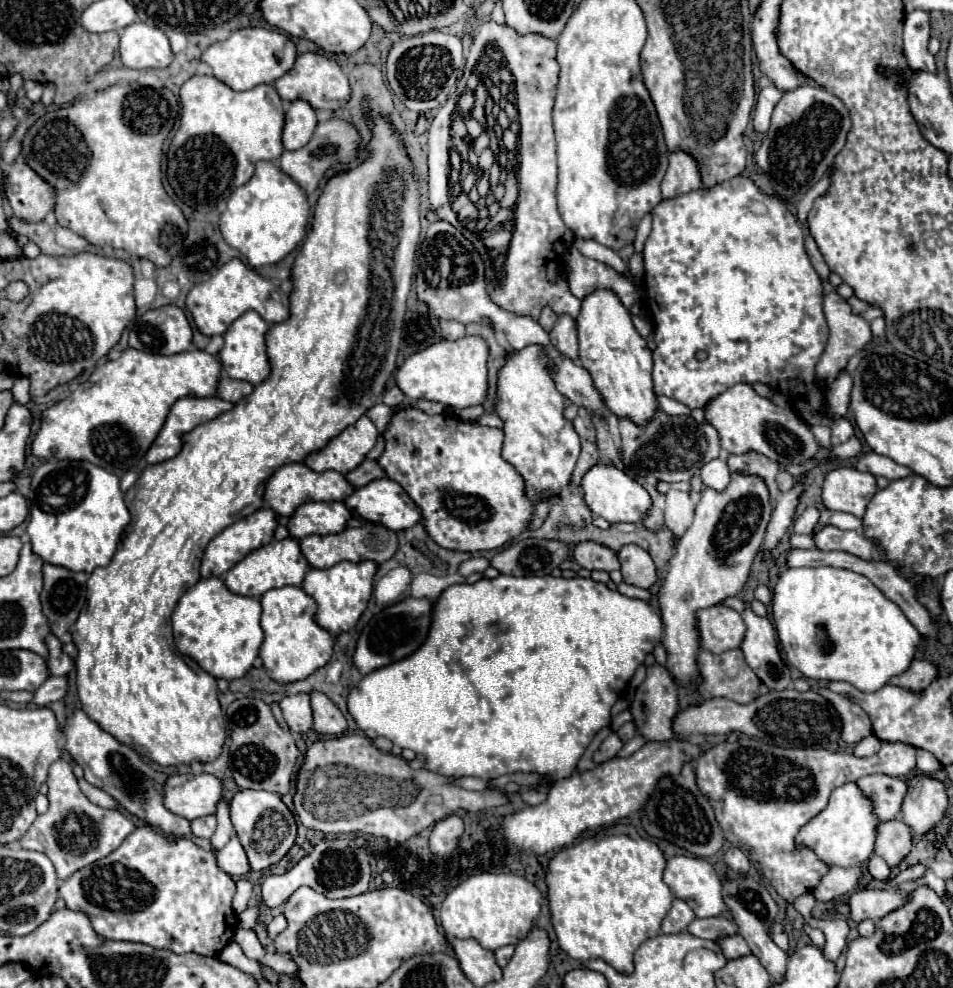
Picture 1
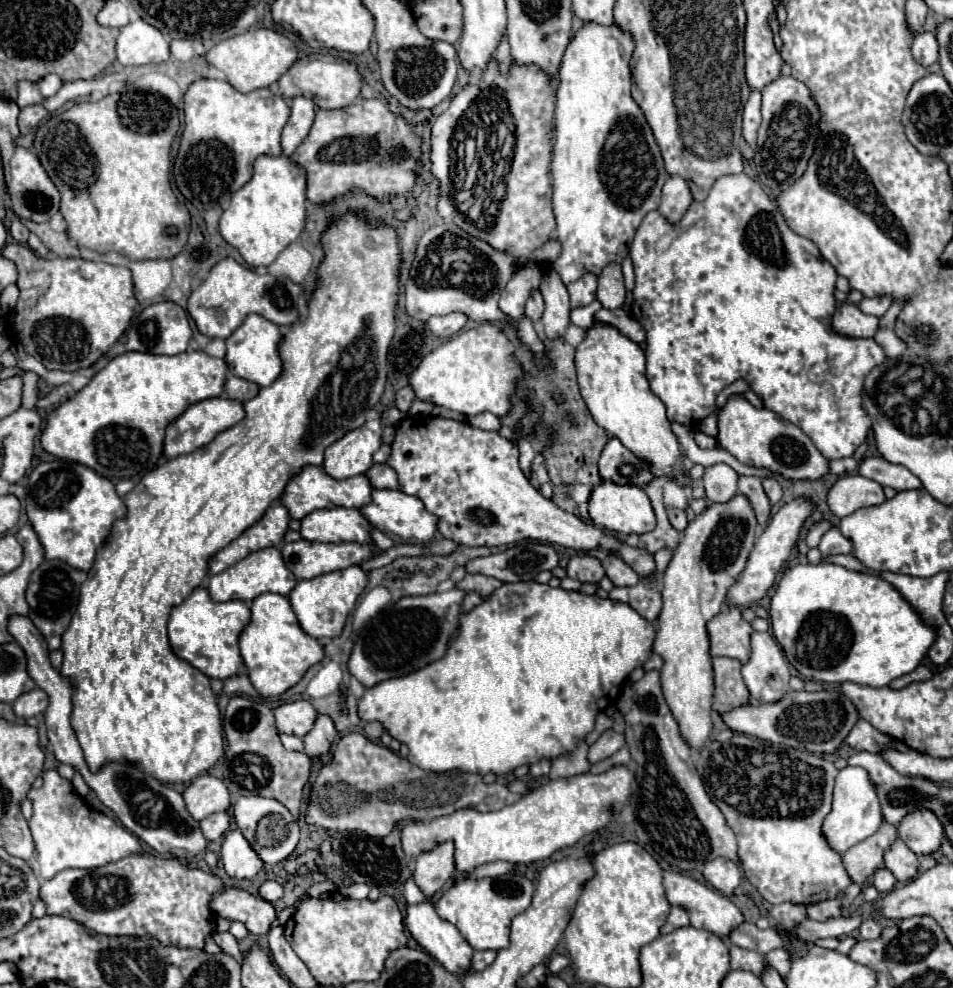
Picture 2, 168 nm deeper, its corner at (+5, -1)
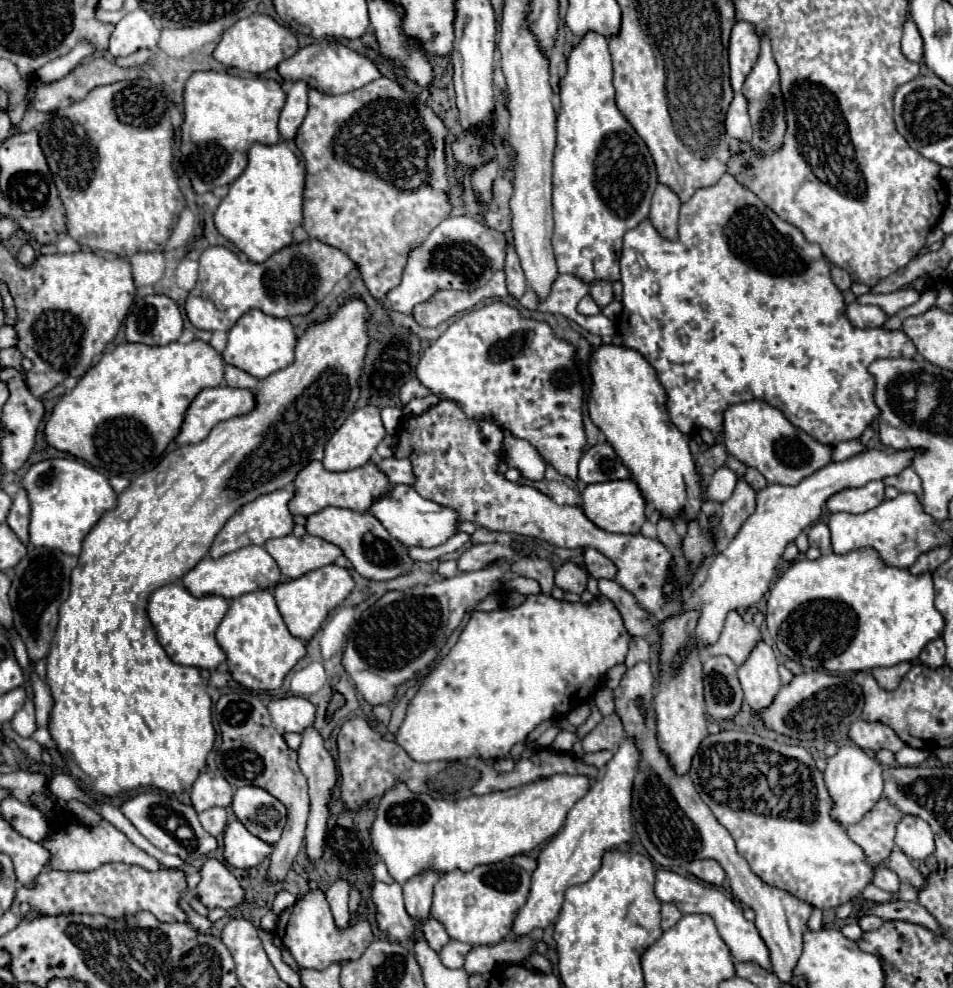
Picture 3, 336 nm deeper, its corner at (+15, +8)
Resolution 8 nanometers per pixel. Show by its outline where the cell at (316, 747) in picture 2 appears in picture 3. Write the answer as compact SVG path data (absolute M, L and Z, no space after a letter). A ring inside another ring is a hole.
M310 727L302 733L302 745L298 749L298 765L308 781L308 787L310 787L310 817L308 817L308 827L306 827L306 855L310 859L310 863L318 863L324 855L324 837L326 837L326 821L330 817L330 797L332 797L332 789L336 785L336 777L338 777L338 771L336 771L336 763L332 759L332 755L326 751L324 747L324 741L320 737L320 733Z

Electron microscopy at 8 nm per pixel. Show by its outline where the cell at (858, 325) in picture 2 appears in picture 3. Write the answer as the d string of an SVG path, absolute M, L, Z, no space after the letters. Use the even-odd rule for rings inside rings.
M850 303L848 311L846 311L850 323L854 327L860 329L868 329L868 327L882 327L888 319L888 315L876 307L876 305L860 305L860 303Z

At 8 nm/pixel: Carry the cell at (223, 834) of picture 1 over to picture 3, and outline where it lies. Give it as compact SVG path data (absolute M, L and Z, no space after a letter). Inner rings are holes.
M208 859L202 865L202 881L194 889L194 893L202 899L208 909L230 909L244 899L244 889L238 879L226 869L224 863L216 859Z

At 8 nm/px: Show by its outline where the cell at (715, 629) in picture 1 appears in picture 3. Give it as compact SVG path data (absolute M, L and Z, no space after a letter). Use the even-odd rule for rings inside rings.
M732 611L728 613L720 639L712 647L708 647L706 653L728 655L736 665L742 665L760 641L762 641L760 629L754 623L744 623L742 617L736 611Z

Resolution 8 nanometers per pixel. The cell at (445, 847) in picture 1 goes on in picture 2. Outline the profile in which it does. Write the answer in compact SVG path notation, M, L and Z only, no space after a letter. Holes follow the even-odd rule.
M438 842L438 846L434 846L434 850L428 850L426 854L420 854L414 860L414 880L426 896L434 896L436 892L440 892L454 876L456 876L456 870L454 870L454 842Z

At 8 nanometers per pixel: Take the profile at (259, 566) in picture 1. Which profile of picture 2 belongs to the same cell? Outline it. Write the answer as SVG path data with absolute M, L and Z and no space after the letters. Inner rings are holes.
M270 546L270 548L256 550L256 552L248 554L244 560L240 560L234 566L226 568L224 572L210 576L208 578L208 592L210 592L210 598L216 600L216 602L242 600L242 602L250 604L256 596L260 596L264 592L276 592L276 594L284 594L286 596L296 586L296 582L298 582L298 578L284 564L280 548Z

